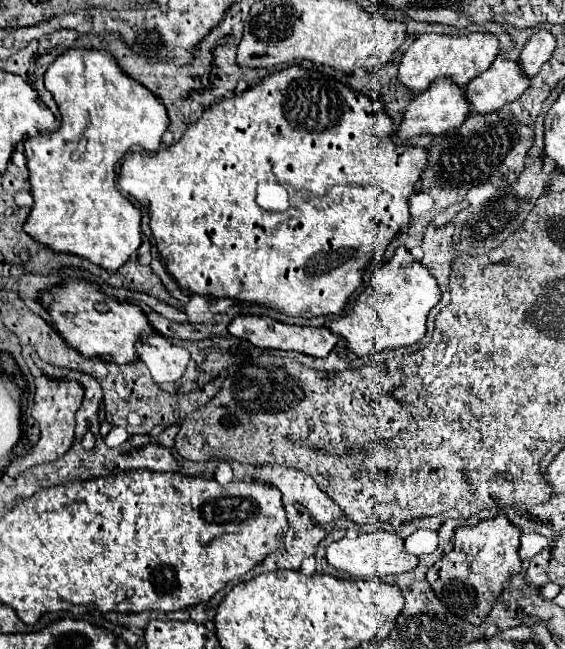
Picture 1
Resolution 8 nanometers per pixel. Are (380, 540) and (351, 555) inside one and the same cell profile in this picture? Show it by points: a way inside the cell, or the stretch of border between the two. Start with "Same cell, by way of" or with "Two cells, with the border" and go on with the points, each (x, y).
Same cell, by way of (371, 551)

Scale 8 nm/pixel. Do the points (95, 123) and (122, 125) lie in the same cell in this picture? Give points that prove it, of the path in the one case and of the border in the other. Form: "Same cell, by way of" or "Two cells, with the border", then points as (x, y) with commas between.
Same cell, by way of (110, 116)

